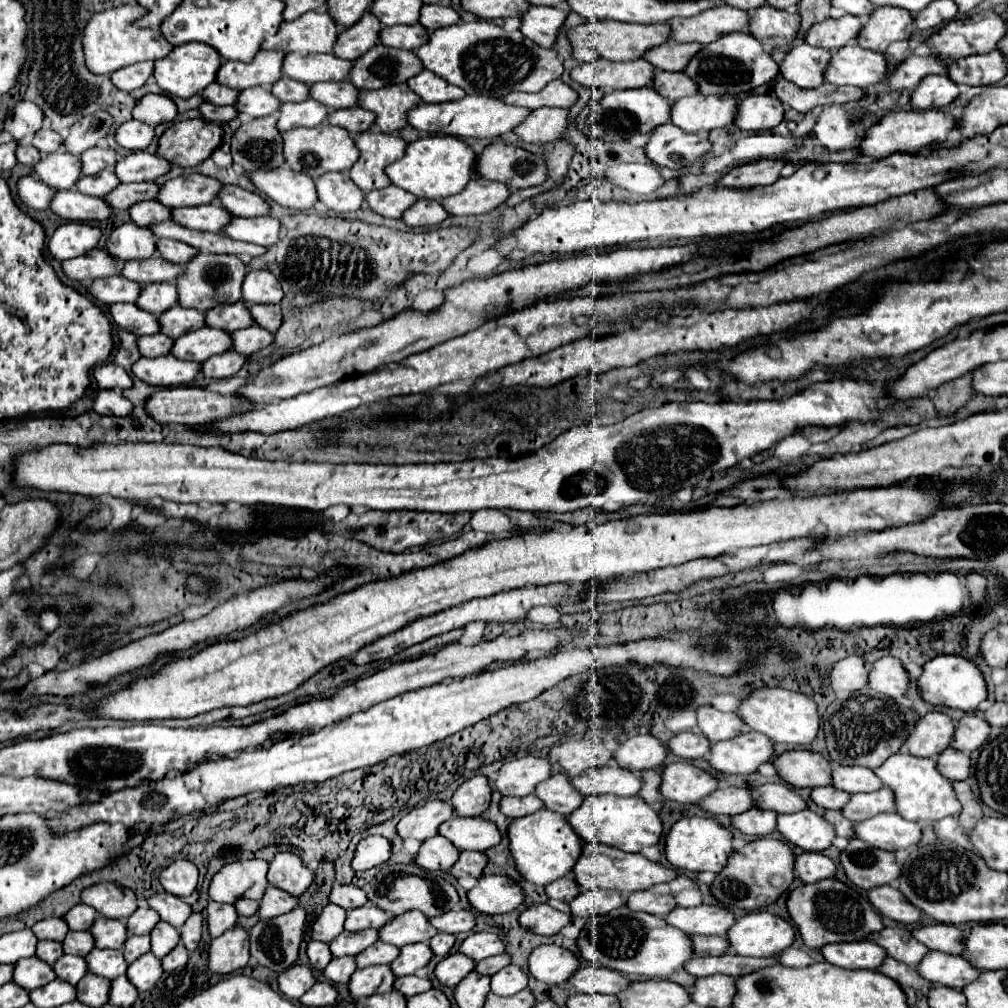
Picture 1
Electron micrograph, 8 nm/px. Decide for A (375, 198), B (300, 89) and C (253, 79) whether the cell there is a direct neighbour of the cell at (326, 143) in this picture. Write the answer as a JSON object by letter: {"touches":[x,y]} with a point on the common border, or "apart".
{"A":"apart","B":"apart","C":"apart"}

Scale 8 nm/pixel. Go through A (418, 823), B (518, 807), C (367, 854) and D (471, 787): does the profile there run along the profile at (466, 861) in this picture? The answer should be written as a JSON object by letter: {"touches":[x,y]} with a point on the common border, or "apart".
{"A":"apart","B":"apart","C":"apart","D":"apart"}

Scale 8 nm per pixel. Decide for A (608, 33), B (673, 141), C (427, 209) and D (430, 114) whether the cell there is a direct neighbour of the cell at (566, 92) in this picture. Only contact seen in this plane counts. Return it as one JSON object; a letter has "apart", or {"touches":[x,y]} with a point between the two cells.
{"A":"apart","B":"apart","C":"apart","D":{"touches":[515,105]}}

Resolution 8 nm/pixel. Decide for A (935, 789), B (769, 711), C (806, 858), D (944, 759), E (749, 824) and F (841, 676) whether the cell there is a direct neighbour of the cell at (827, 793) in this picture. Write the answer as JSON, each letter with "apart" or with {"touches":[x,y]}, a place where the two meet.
{"A":"apart","B":"apart","C":"apart","D":"apart","E":"apart","F":"apart"}

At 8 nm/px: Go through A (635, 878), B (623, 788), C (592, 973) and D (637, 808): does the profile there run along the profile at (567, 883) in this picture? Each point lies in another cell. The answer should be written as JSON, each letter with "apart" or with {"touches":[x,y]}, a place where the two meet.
{"A":{"touches":[575,882]},"B":"apart","C":"apart","D":"apart"}

